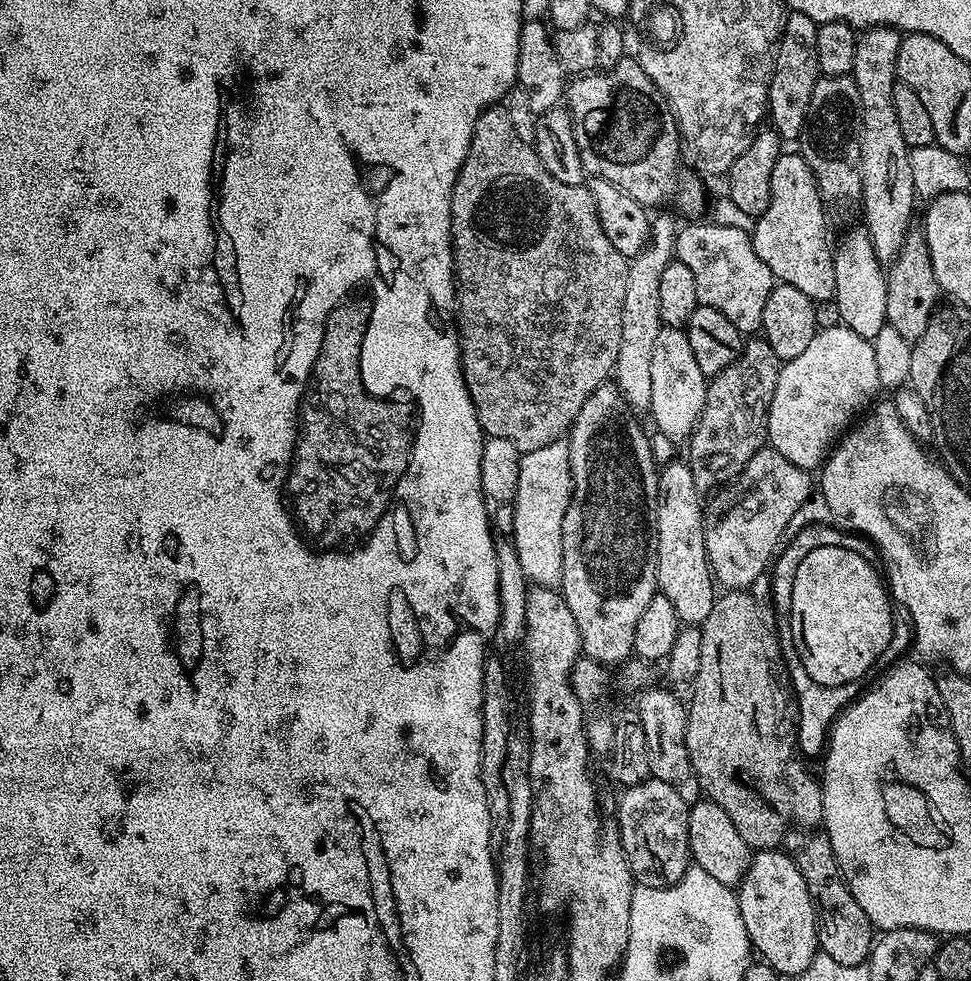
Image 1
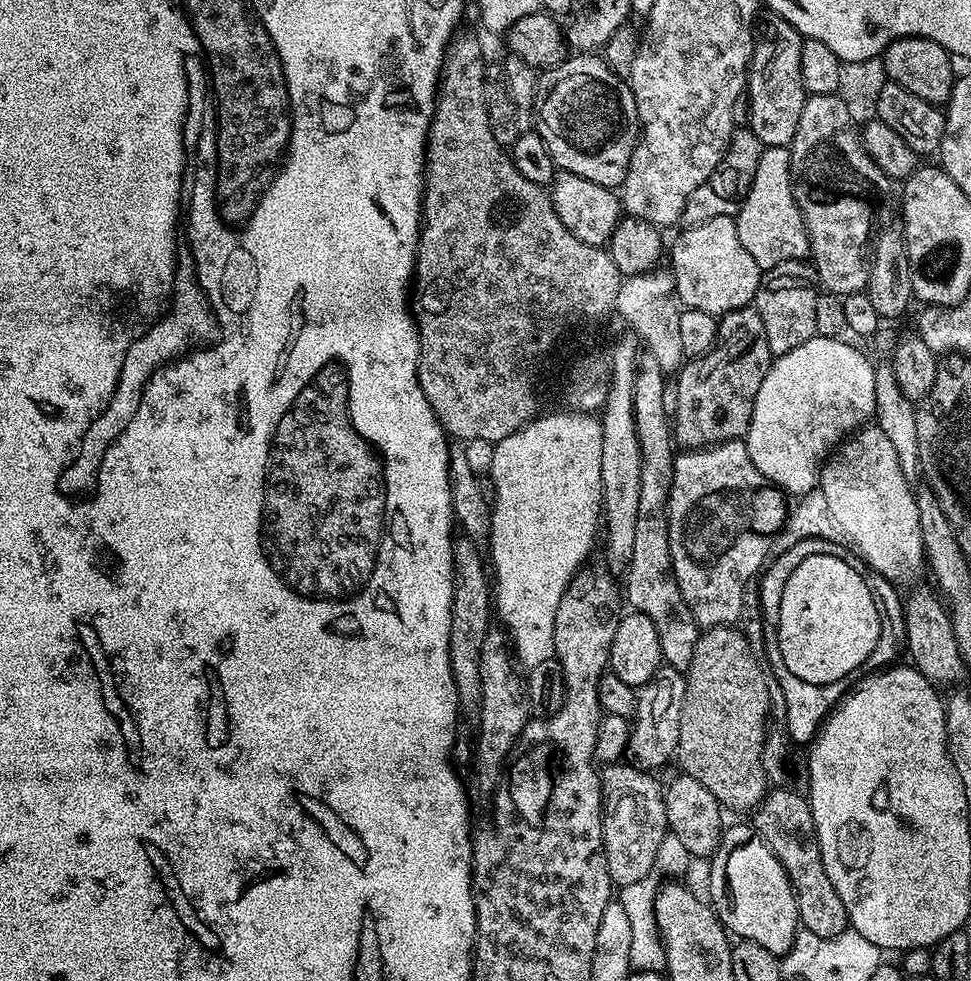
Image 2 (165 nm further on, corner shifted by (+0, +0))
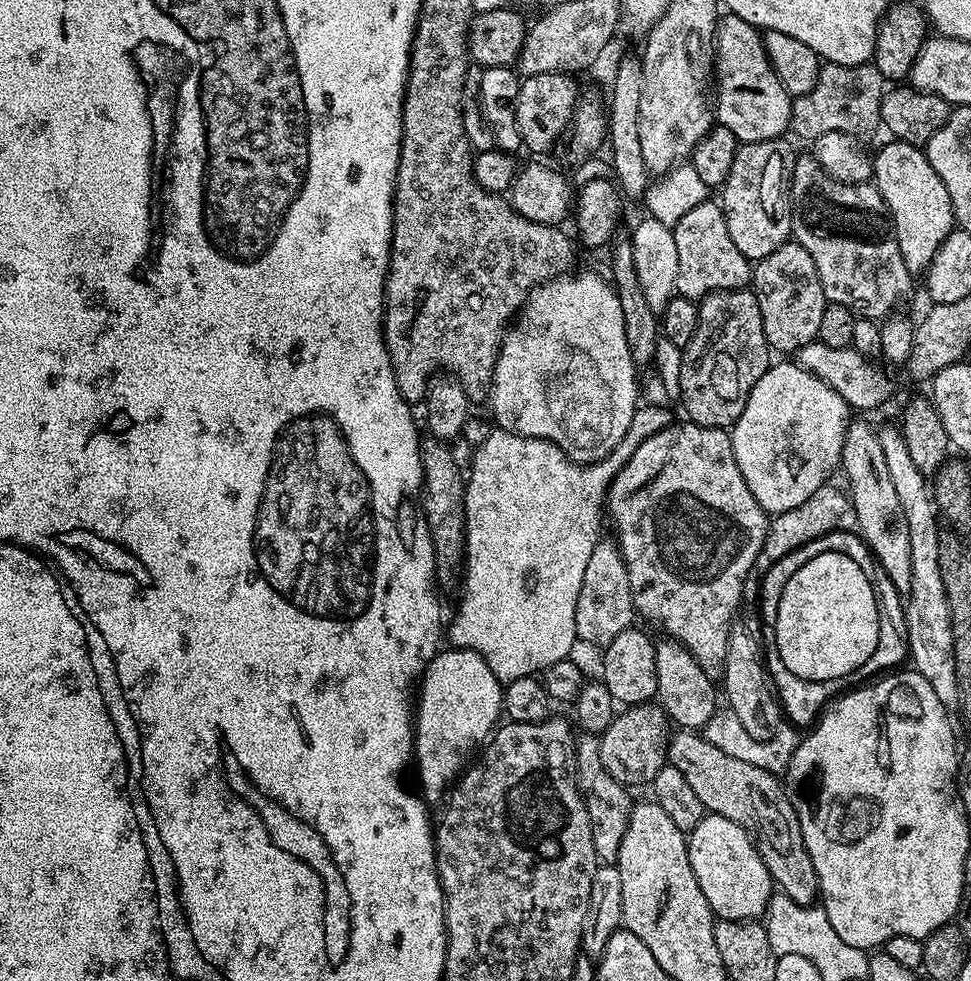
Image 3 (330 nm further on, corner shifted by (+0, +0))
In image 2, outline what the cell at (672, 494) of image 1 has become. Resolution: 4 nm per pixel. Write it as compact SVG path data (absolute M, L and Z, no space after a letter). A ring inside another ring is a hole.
M647 350L639 353L636 361L636 377L634 378L634 424L636 437L642 454L642 478L638 486L638 523L634 530L634 554L628 559L628 588L626 584L626 600L632 603L635 611L646 614L654 622L654 630L658 630L658 646L662 646L663 663L670 668L686 670L694 658L694 646L702 631L696 619L690 614L682 594L678 590L678 582L672 573L670 562L670 542L668 541L668 495L674 478L674 466L678 455L674 443L674 424L670 419L670 408L664 405L664 376L666 370L658 366L654 354Z

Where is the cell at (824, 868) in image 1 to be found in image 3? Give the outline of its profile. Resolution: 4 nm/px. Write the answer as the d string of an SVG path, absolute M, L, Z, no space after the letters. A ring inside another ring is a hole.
M696 730L671 733L667 763L674 765L686 777L686 783L694 789L694 794L698 794L702 806L711 815L730 818L730 822L738 822L738 826L746 830L756 844L762 862L766 862L773 885L783 895L799 904L812 906L817 903L820 894L818 874L814 870L814 862L810 862L789 789L779 775L724 754Z

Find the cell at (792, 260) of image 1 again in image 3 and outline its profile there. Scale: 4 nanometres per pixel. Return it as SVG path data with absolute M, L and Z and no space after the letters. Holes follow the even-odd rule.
M787 139L767 140L753 144L740 144L734 154L734 166L722 186L722 207L726 230L734 238L734 246L742 250L749 262L774 254L778 246L789 243L792 234L792 206L786 184L776 172L791 174L796 165L797 153L787 144Z

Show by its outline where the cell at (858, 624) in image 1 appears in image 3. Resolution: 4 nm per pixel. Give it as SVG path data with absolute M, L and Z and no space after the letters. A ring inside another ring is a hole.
M827 552L810 558L782 590L774 638L790 674L807 680L844 680L855 674L878 646L876 591L846 554Z

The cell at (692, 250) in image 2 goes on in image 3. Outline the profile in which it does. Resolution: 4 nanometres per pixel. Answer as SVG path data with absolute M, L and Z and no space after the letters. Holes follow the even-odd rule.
M709 198L684 214L673 227L674 242L678 245L678 278L676 290L687 300L697 302L712 292L728 292L732 288L748 288L752 279L753 265L734 246L730 230L726 230L724 209L715 199Z

